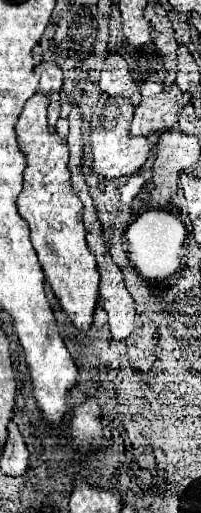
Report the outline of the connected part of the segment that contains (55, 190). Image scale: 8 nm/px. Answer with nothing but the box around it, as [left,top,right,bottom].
[16,94,100,330]

